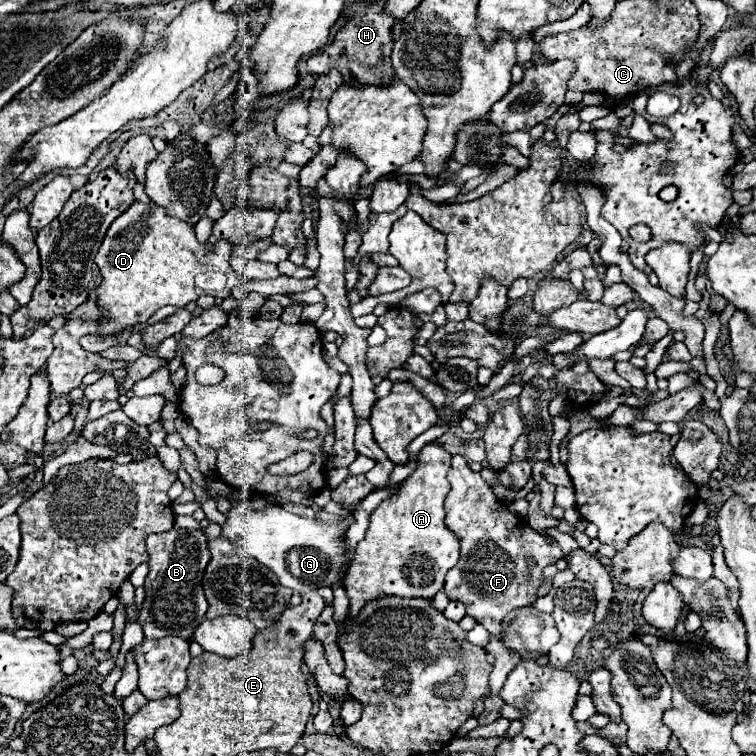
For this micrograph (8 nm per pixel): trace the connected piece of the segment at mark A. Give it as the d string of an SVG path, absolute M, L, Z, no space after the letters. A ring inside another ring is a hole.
M429 442L417 460L411 476L397 484L395 492L385 498L371 514L365 538L357 544L343 586L349 596L349 610L359 612L367 600L385 594L403 598L433 598L443 588L447 572L459 560L457 536L445 528L445 496L449 492L447 472L451 454L441 444Z

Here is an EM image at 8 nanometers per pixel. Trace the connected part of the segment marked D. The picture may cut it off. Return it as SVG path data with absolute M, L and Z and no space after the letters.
M135 200L109 226L95 256L95 264L103 276L97 288L97 304L109 312L109 324L105 324L99 334L107 336L127 326L143 324L161 306L173 304L183 308L201 294L225 298L227 288L241 284L229 264L231 248L227 240L217 240L215 246L209 242L201 244L195 236L195 226L169 216L165 208L153 202L145 204Z

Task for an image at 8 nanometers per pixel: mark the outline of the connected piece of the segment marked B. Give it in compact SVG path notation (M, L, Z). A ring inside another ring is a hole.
M171 528L169 532L147 536L149 576L145 580L145 602L141 606L137 622L143 628L145 638L159 640L163 636L179 636L189 640L195 628L203 622L207 612L207 600L201 588L203 572L209 564L207 538L199 529Z

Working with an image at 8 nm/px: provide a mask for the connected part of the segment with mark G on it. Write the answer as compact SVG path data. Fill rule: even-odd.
M249 502L233 504L221 528L221 536L237 546L239 554L257 558L263 566L271 568L283 586L295 592L309 592L319 586L333 586L339 578L343 558L343 538L353 524L353 516L335 516L321 510L319 518L301 518L287 512L283 506L265 506L255 510Z

